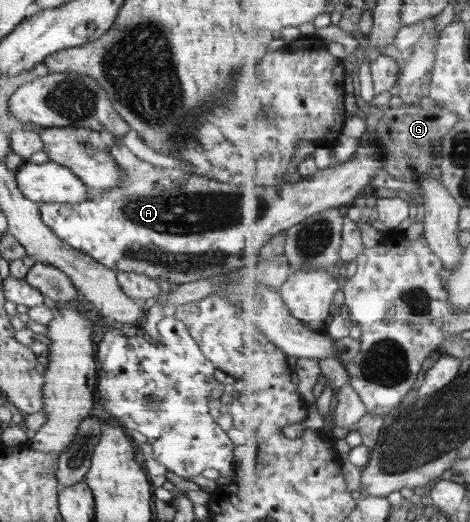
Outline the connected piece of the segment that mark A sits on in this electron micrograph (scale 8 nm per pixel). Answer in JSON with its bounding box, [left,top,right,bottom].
[40,132,389,285]

